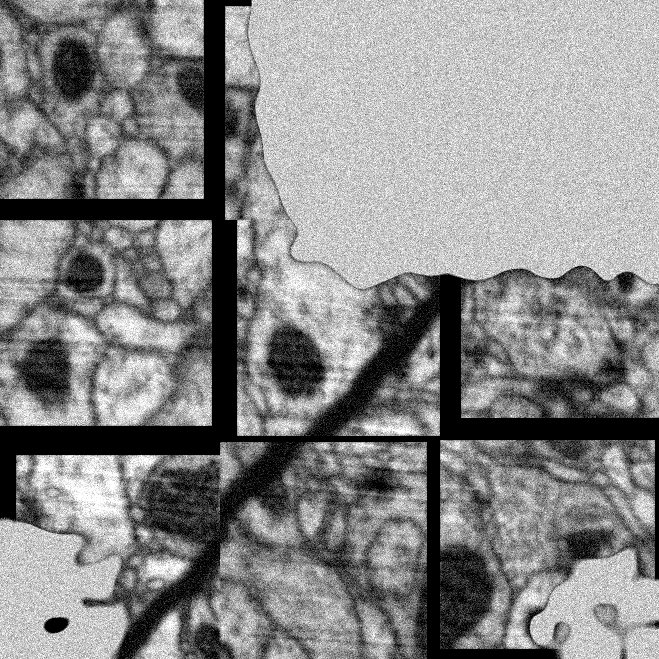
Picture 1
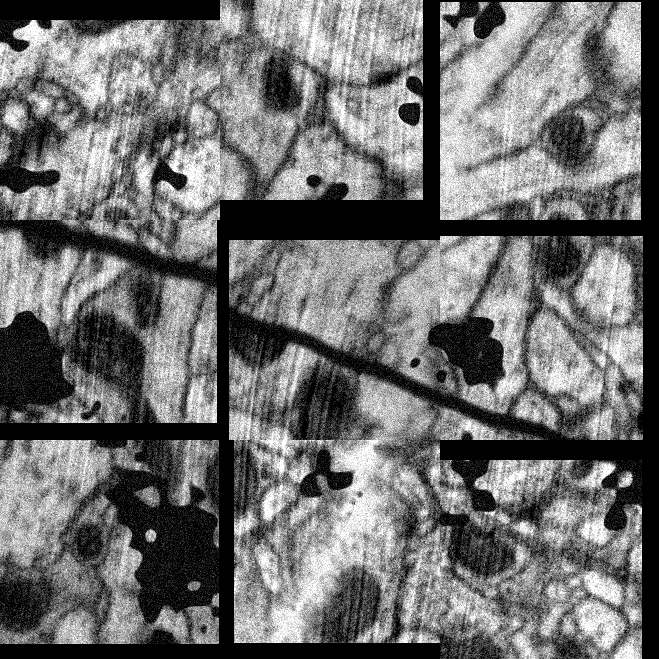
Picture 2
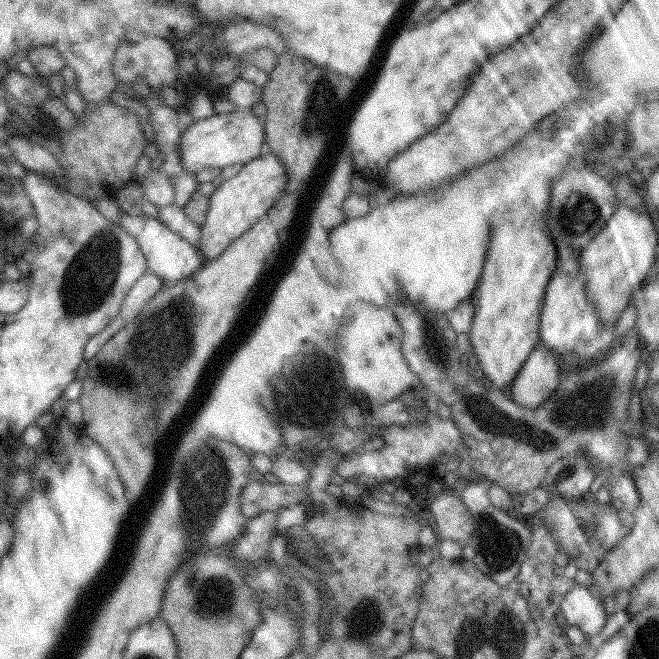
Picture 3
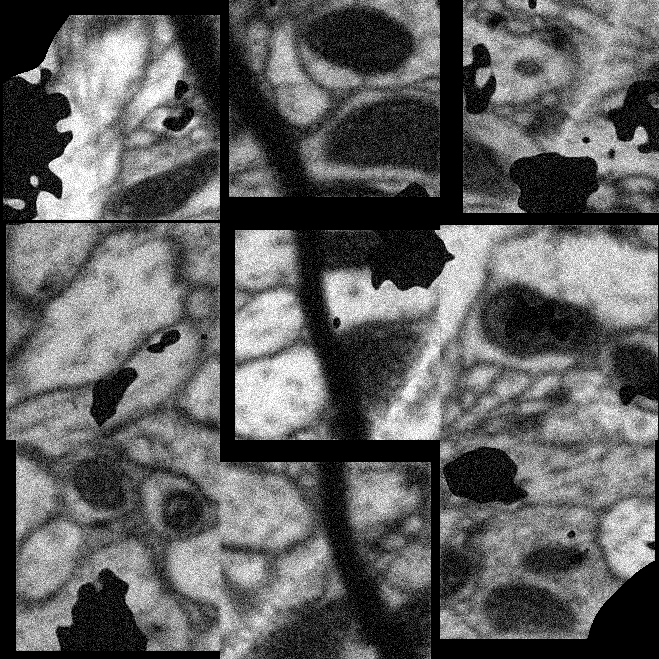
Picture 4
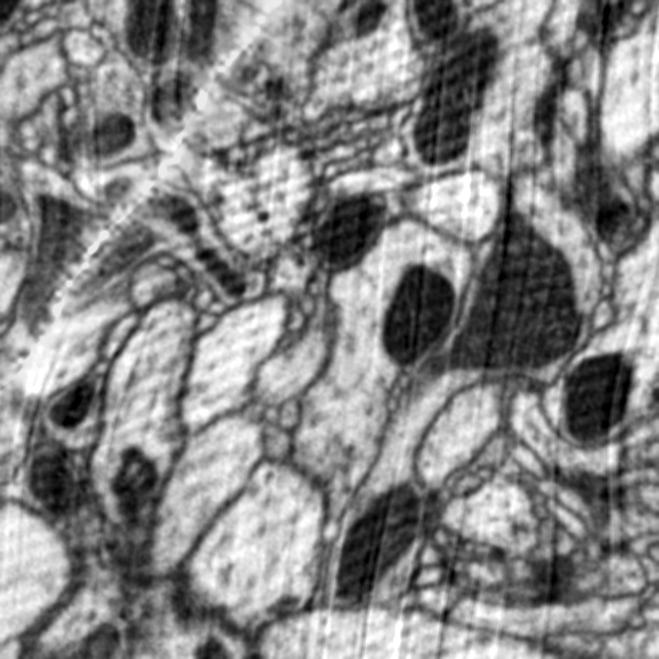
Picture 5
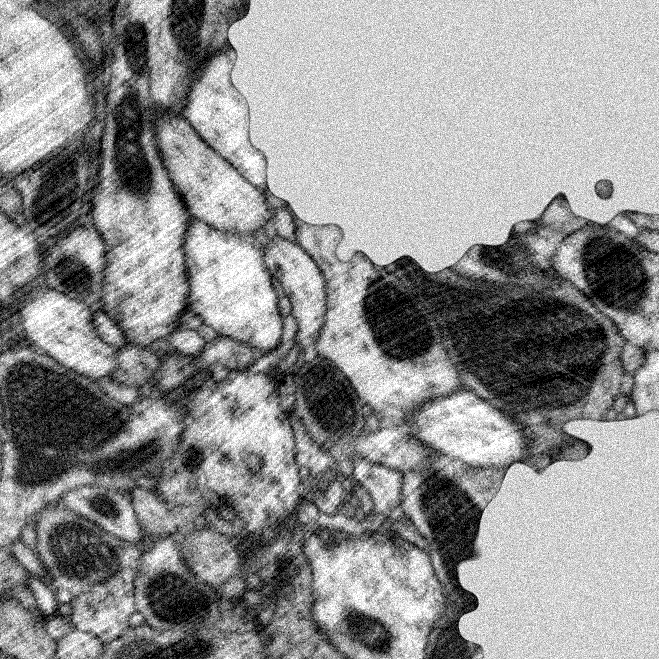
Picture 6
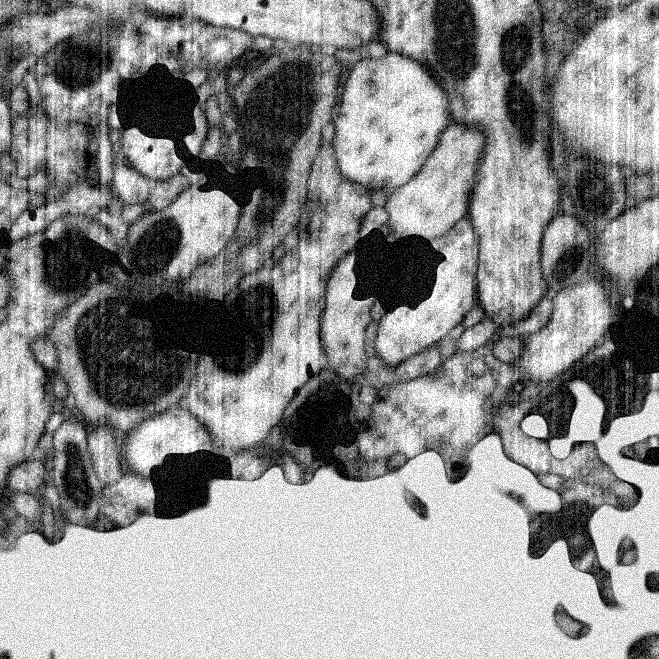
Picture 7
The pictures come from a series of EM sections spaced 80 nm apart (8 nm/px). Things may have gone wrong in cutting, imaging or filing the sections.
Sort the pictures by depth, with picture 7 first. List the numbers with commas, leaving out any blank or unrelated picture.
7, 6, 5, 4, 3, 2, 1

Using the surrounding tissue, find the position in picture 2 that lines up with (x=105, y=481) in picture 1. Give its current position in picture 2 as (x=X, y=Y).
(x=45, y=293)

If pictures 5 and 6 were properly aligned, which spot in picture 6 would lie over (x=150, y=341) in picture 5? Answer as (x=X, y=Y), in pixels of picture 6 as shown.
(x=135, y=317)

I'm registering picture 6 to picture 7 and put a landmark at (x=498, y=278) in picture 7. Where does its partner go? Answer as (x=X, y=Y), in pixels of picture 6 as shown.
(x=163, y=286)

